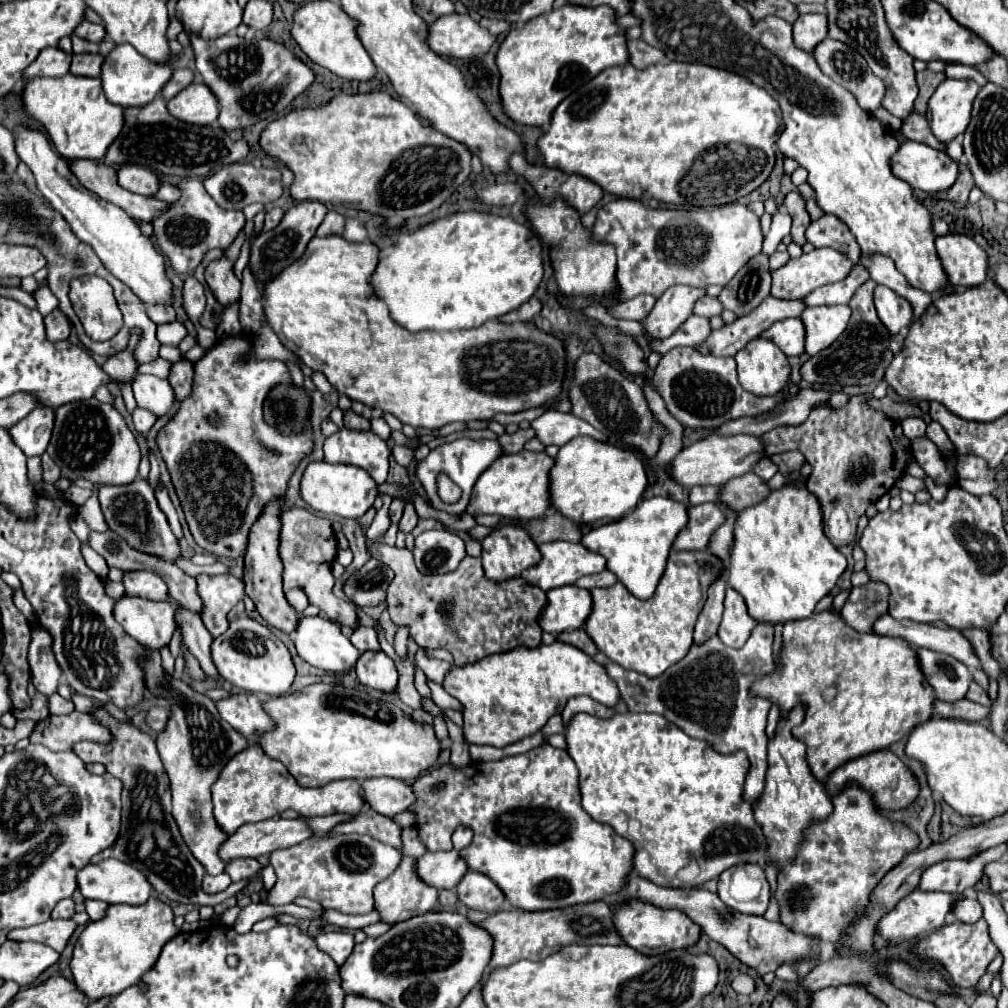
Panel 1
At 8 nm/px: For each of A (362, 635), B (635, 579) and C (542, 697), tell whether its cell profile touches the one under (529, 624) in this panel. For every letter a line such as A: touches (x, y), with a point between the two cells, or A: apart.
A: apart
B: apart
C: touches (496, 653)

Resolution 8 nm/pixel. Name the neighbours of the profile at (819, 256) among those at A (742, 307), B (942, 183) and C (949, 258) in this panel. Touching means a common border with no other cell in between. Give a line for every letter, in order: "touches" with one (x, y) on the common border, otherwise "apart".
A: touches (771, 282)
B: apart
C: apart

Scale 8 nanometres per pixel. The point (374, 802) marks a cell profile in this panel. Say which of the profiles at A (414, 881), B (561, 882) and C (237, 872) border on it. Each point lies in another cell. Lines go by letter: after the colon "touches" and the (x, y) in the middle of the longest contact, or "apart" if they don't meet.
A: apart
B: touches (414, 794)
C: apart

